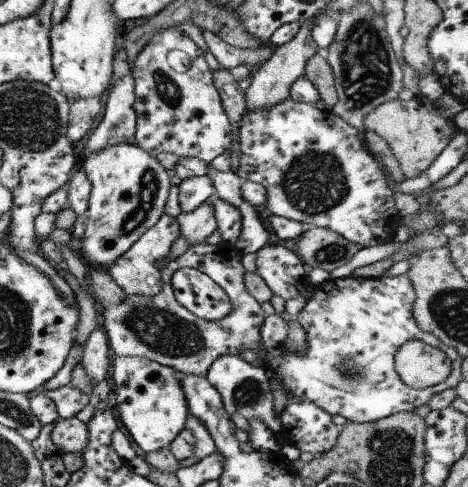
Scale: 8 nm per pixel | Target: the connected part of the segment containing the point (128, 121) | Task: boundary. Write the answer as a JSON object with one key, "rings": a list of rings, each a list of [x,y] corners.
{"rings":[[[120,45],[113,58],[112,84],[109,88],[109,95],[105,102],[105,112],[94,126],[94,131],[89,136],[88,144],[83,158],[90,156],[92,153],[115,144],[130,143],[135,144],[136,119],[137,114],[134,110],[135,94],[134,79],[131,73],[128,55]]]}

